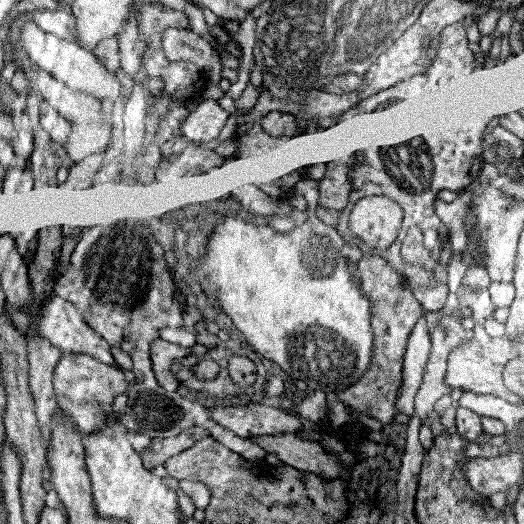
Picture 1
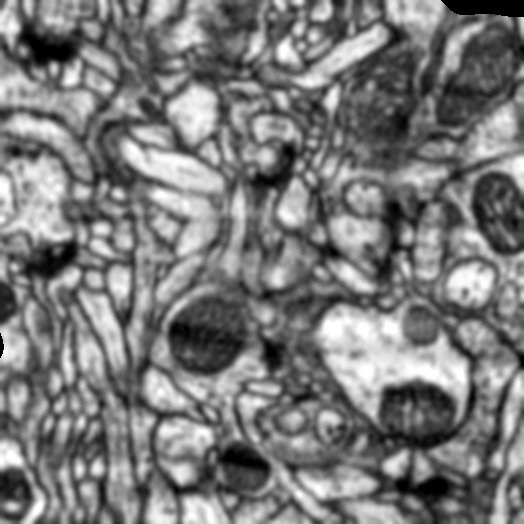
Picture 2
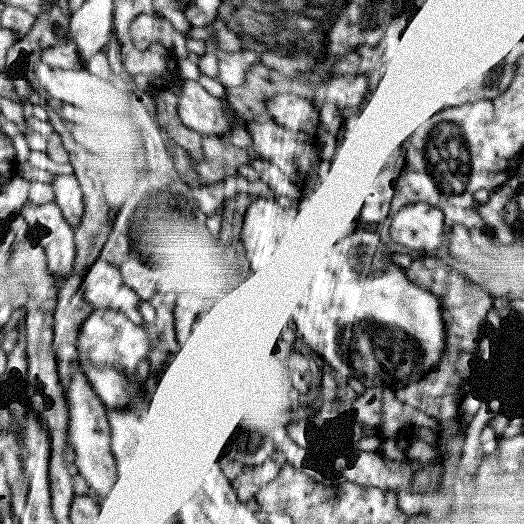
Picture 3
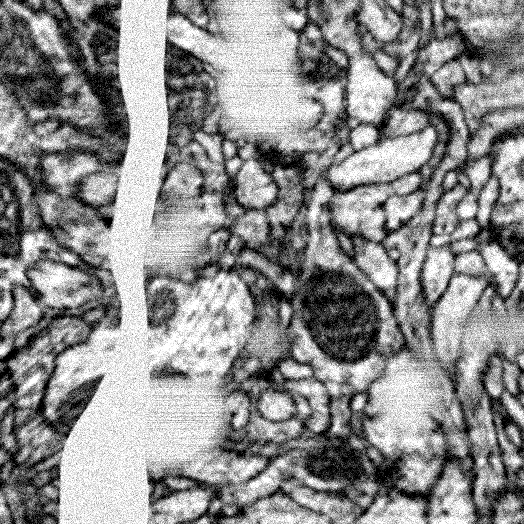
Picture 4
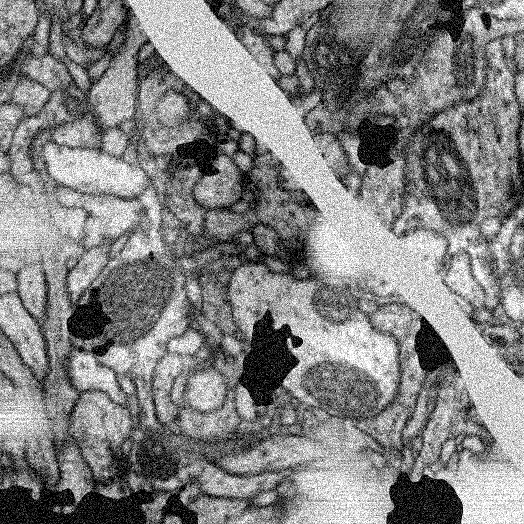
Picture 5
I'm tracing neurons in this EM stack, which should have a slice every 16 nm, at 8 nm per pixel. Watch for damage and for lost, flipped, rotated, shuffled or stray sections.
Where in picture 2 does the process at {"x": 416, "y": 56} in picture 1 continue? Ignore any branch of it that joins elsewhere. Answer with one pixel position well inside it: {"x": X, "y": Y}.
{"x": 514, "y": 128}

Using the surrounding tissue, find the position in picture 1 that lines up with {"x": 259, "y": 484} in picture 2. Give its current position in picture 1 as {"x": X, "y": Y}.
{"x": 172, "y": 426}

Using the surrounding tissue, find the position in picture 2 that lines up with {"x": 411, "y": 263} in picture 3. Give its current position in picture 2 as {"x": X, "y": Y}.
{"x": 457, "y": 324}

